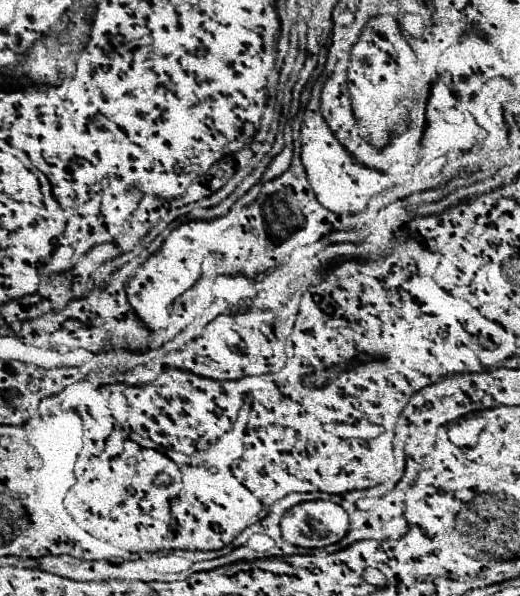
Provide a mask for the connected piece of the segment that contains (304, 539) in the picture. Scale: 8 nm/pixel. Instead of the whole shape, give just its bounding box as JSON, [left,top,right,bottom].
[281,500,351,548]

